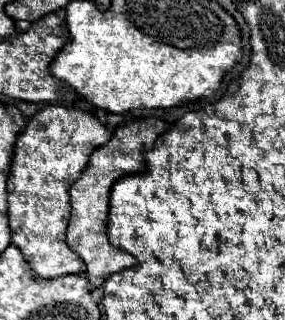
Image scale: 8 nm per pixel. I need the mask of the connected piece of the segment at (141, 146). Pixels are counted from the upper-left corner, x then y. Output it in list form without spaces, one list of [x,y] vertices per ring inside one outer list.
[[[143,117],[121,123],[116,128],[114,136],[110,138],[110,142],[106,142],[104,146],[100,146],[92,152],[92,160],[88,162],[86,170],[70,188],[72,214],[68,220],[66,242],[84,260],[86,278],[94,288],[102,286],[110,274],[122,272],[136,264],[134,256],[112,246],[106,238],[104,226],[106,226],[106,218],[108,218],[108,196],[110,196],[112,184],[118,178],[122,178],[130,172],[142,172],[142,166],[144,166],[142,154],[154,146],[154,140],[162,132],[166,132],[166,124],[154,117]]]

